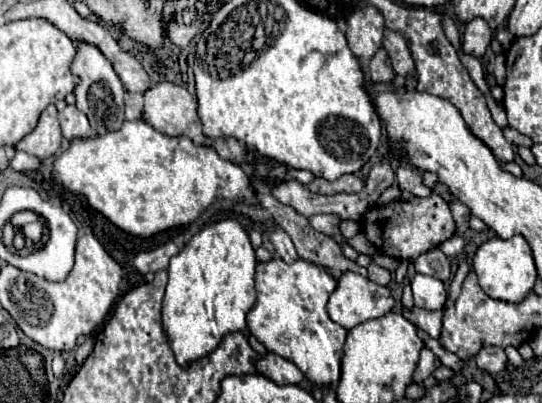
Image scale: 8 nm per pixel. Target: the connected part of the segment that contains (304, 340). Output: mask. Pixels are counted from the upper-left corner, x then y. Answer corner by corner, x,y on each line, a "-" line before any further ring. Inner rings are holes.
275,257
271,261
257,263
255,271
257,301
247,313
247,327
271,353
277,353
293,361
305,373
305,377
317,385
335,385
341,379
341,357
347,331
341,325
333,323
327,313
327,301
335,289
337,281
333,279
333,275
329,275
323,267
313,265
309,261
297,259
295,263
285,263
283,259

